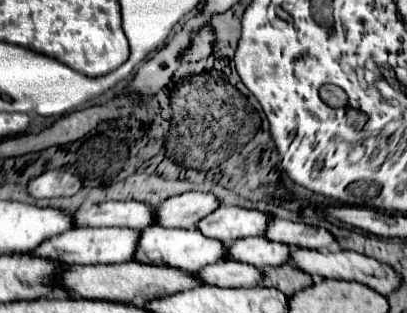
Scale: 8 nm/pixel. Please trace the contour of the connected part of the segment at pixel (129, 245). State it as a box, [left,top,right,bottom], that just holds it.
[21,228,139,264]

